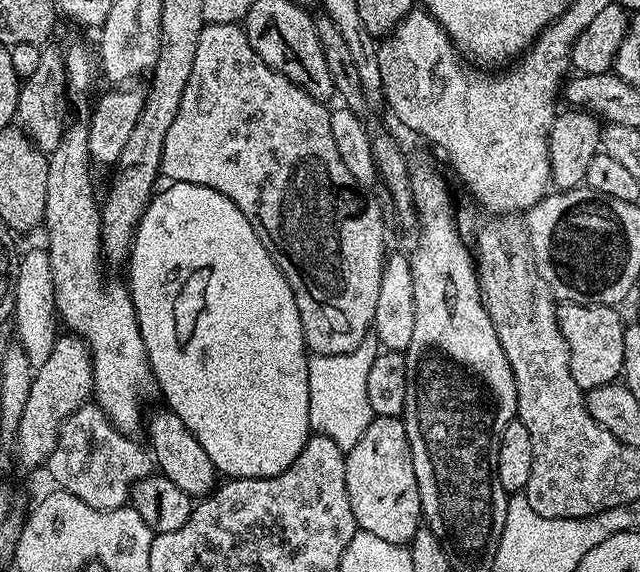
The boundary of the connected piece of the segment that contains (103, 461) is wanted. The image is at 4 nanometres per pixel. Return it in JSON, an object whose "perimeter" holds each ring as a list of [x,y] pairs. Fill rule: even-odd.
{"perimeter":[[[87,402],[66,420],[58,435],[56,448],[46,463],[46,471],[61,491],[80,498],[94,509],[125,507],[134,483],[151,475],[153,468],[153,457],[149,451],[134,441],[131,435],[121,433],[103,409],[92,402]]]}

